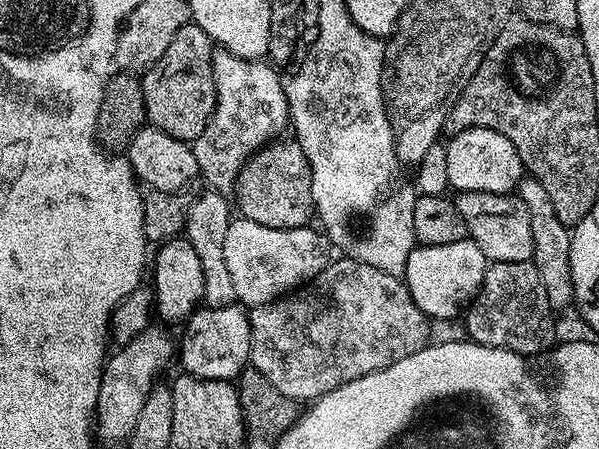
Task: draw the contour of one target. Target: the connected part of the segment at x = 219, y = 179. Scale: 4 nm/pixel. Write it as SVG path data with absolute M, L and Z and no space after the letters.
M225 50L214 53L213 74L216 82L216 106L204 130L192 142L194 157L198 163L198 176L206 179L211 189L223 194L235 191L240 170L258 149L277 140L283 135L285 128L291 127L288 98L283 77L278 77L273 67L265 59L245 60Z

